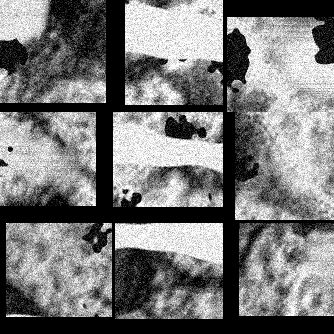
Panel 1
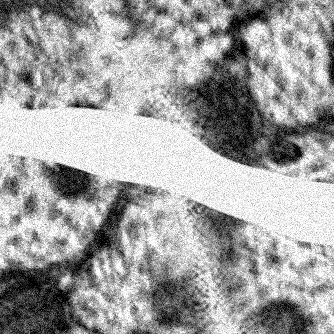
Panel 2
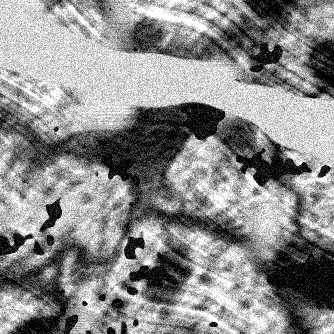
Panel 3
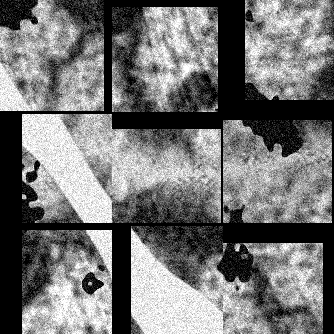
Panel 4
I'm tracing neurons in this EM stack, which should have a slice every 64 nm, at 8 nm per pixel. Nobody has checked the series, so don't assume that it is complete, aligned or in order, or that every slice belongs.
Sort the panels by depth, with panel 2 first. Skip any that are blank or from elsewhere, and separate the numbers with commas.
2, 3, 4, 1

